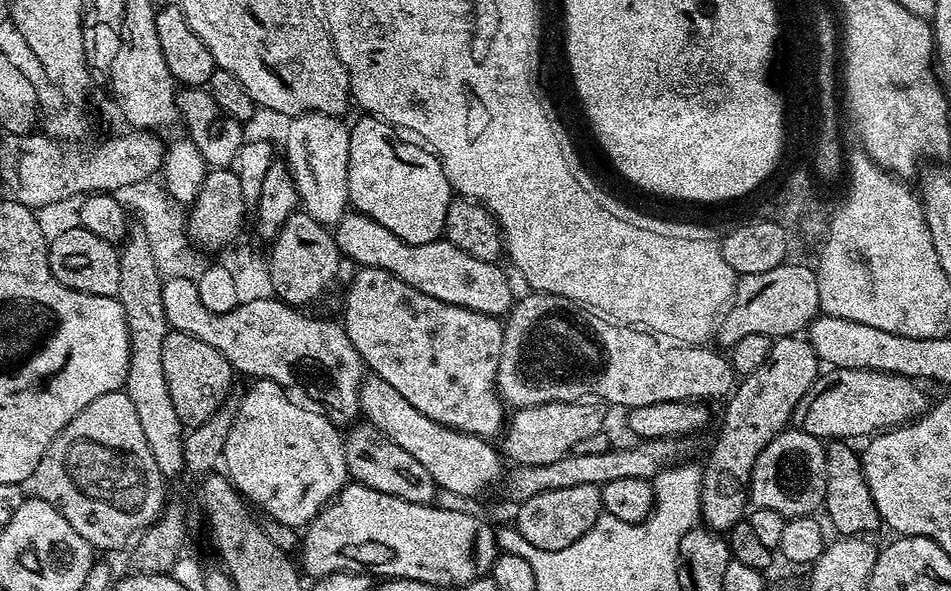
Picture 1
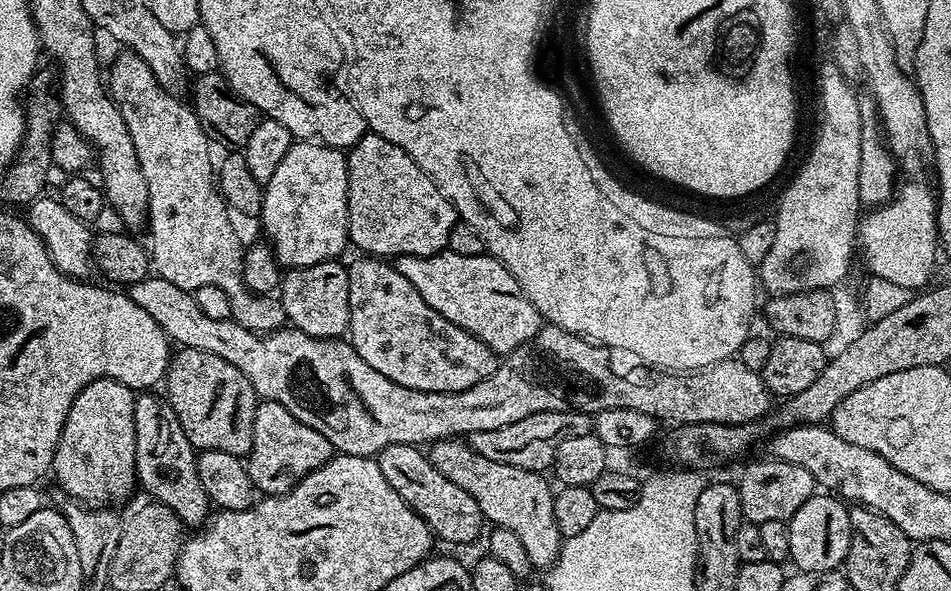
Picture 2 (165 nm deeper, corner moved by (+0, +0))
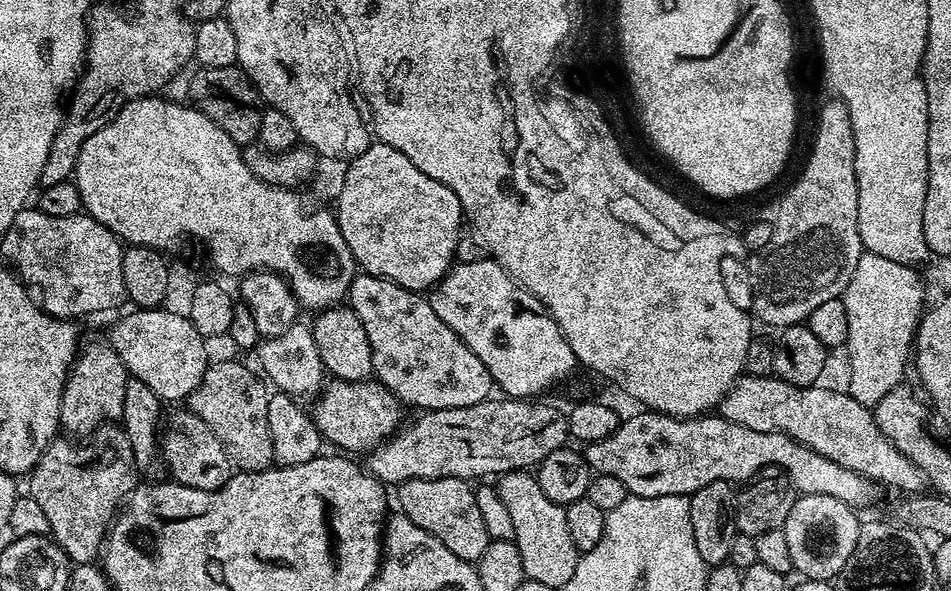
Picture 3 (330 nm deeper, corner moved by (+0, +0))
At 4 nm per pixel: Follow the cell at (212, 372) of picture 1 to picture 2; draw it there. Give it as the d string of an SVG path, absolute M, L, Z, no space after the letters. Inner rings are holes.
M180 348L168 361L166 377L166 399L168 405L178 414L178 422L182 422L182 430L186 430L186 438L190 438L192 447L203 451L225 451L239 458L247 457L254 442L254 418L258 397L250 378L238 370L238 366L230 366L226 358L218 358L218 354L206 354L206 350Z

